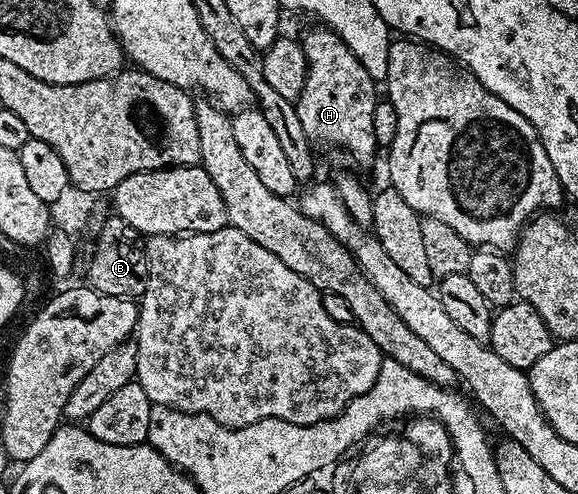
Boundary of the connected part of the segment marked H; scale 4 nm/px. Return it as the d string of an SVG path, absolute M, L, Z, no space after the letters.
M314 27L300 37L308 63L308 79L300 91L296 106L301 126L315 146L331 145L343 149L358 165L366 165L379 148L372 131L372 115L380 94L374 90L376 79L364 71L364 63L332 30Z

